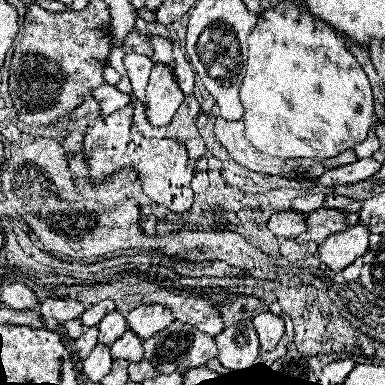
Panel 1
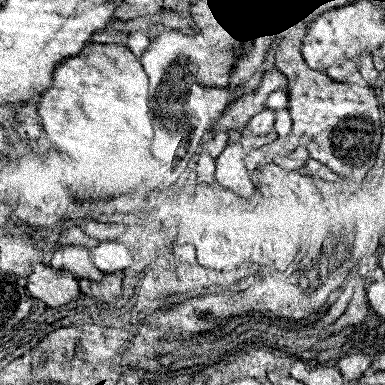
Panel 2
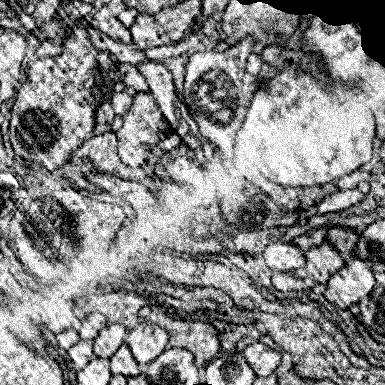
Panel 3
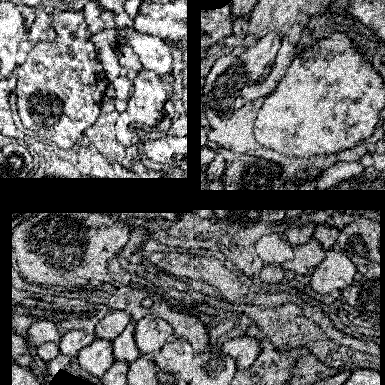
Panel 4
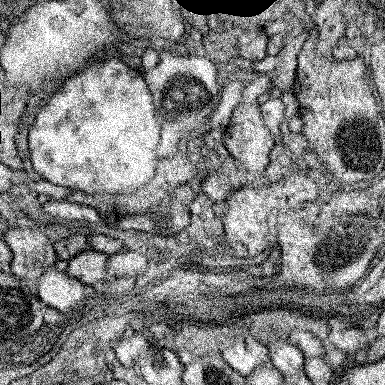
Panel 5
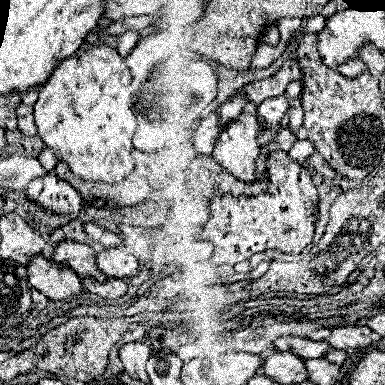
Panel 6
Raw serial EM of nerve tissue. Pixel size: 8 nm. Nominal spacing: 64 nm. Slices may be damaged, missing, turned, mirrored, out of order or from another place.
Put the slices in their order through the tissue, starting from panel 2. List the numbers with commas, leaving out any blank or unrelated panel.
2, 6, 1, 5, 3, 4

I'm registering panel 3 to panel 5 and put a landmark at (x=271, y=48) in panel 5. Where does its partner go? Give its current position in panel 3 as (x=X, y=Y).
(x=126, y=38)

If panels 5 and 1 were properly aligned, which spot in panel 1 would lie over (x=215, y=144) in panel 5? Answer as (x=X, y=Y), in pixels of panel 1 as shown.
(x=188, y=101)

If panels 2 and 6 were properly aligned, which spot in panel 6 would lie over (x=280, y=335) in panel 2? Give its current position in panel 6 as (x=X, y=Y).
(x=297, y=309)

